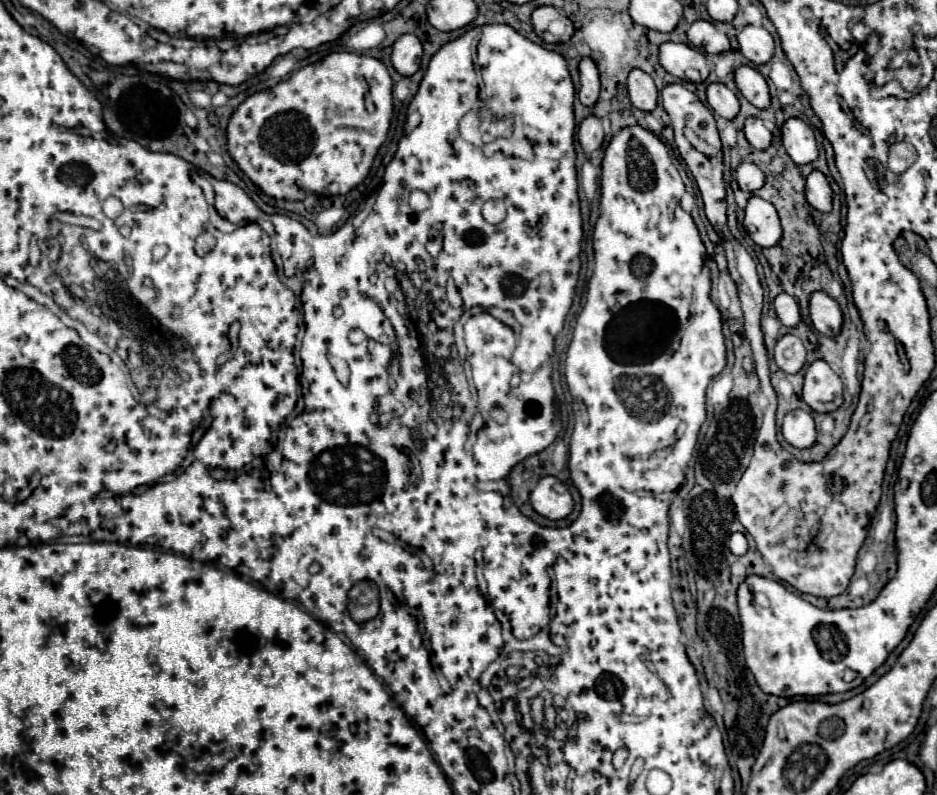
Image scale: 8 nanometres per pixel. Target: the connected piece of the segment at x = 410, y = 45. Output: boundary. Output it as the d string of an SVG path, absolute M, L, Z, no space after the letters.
M402 34L392 46L392 66L402 76L412 76L420 68L424 50L414 34Z

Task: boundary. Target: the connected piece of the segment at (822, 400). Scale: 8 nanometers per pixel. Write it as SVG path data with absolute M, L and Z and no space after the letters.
M816 360L808 366L804 376L804 390L802 400L814 412L832 412L842 404L842 380L840 376L824 362Z

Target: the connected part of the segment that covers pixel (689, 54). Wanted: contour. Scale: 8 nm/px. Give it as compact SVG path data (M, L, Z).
M664 42L660 46L660 64L666 72L680 80L690 82L704 82L710 74L704 54L688 44L678 42Z

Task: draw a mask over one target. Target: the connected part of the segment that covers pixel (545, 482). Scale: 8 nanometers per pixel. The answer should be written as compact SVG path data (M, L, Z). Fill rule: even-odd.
M542 476L530 494L532 508L540 516L546 516L550 520L560 520L560 518L568 516L574 508L570 492L568 490L564 490L564 492L556 490L556 484L558 484L558 478Z

